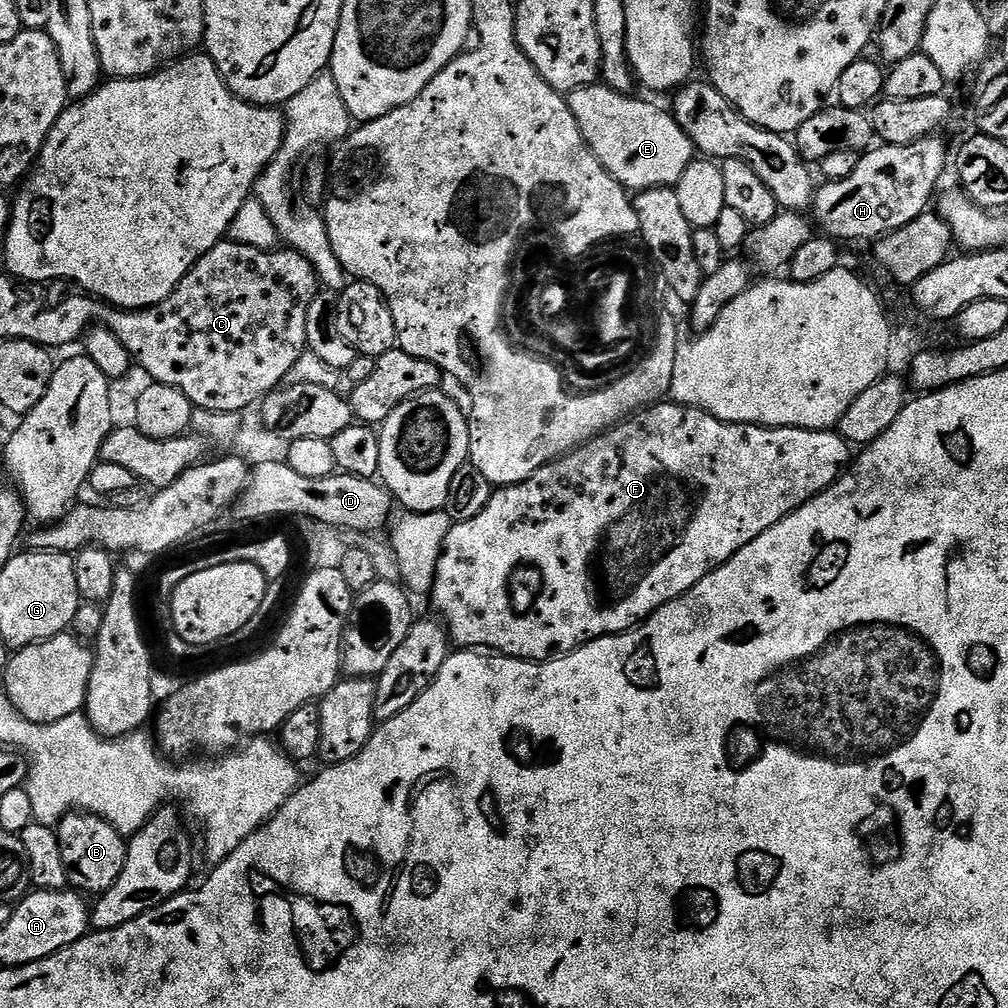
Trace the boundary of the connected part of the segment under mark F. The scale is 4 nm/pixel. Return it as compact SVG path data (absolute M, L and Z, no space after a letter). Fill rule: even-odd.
M657 402L637 411L631 418L614 428L601 432L593 440L581 444L566 456L542 466L520 484L500 486L493 491L490 502L474 518L453 523L436 567L436 581L430 601L448 630L451 643L460 650L491 650L516 660L550 660L572 652L591 640L616 636L643 624L663 604L686 594L702 578L720 568L742 546L754 542L758 534L770 530L791 512L797 512L808 500L825 492L836 479L843 476L854 452L839 431L815 432L805 428L761 428L758 424L728 424L700 408L687 408L675 402Z

